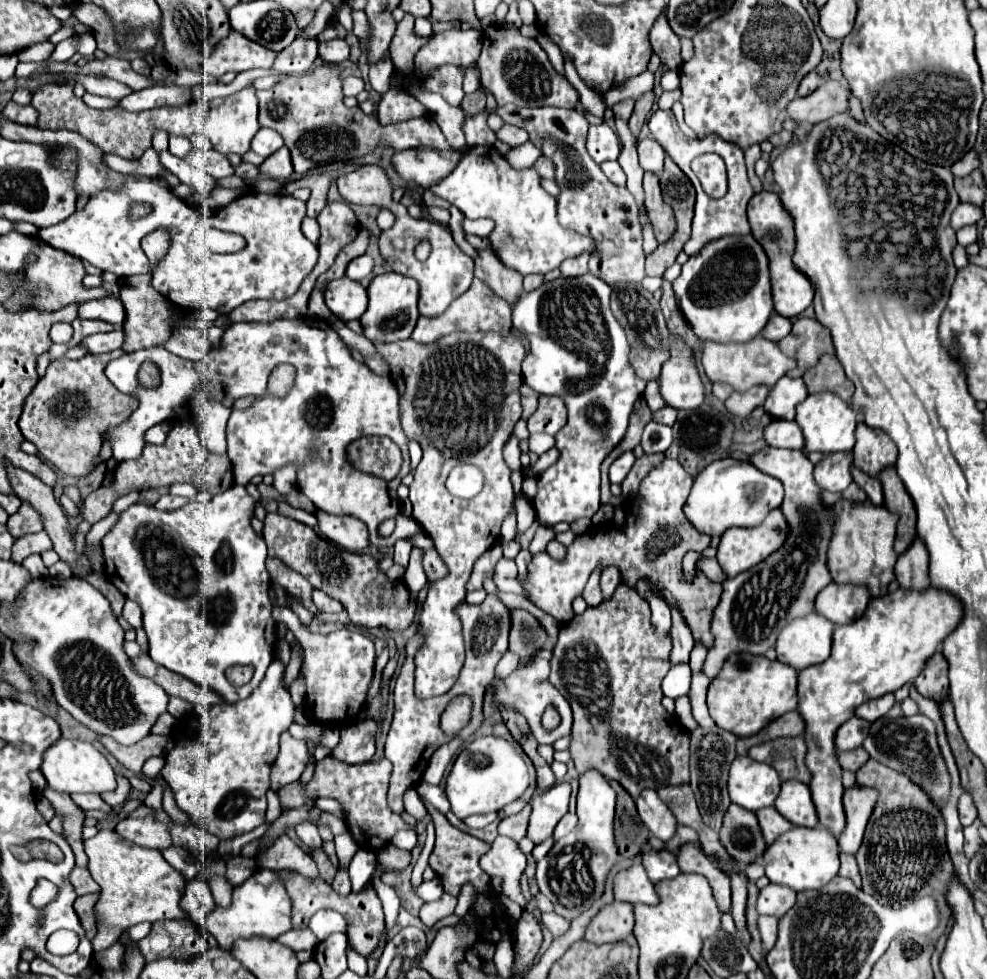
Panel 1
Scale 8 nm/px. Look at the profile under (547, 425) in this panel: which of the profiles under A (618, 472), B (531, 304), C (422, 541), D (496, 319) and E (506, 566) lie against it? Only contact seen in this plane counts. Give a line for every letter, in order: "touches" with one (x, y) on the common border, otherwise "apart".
A: apart
B: touches (565, 408)
C: apart
D: apart
E: apart

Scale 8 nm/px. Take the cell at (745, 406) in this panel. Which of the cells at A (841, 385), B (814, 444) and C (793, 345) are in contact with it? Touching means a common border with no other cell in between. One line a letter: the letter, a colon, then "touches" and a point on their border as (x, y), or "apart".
A: apart
B: apart
C: apart

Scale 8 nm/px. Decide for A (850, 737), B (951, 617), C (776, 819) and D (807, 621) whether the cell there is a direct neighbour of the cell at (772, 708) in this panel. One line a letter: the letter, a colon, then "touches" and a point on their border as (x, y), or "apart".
A: apart
B: touches (796, 690)
C: apart
D: touches (787, 664)

